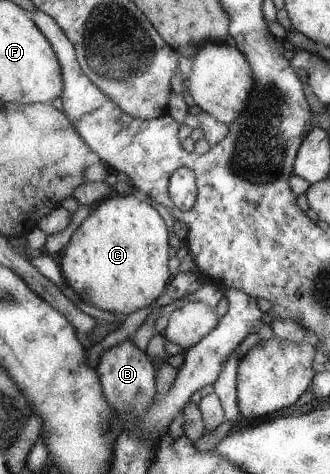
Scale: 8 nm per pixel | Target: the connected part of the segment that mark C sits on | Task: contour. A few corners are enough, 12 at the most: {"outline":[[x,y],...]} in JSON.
{"outline":[[113,192],[61,252],[80,300],[121,322],[174,274],[170,230]]}

